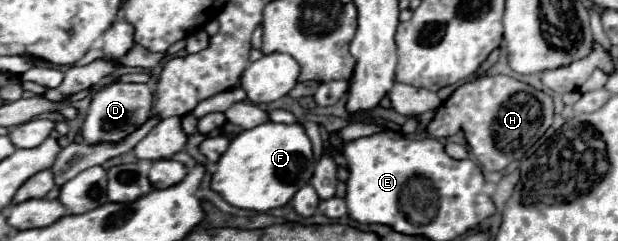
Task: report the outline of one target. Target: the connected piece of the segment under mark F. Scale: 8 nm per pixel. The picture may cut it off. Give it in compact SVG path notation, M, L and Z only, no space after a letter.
M259 124L235 136L229 148L217 160L217 170L211 176L211 188L231 206L255 212L285 206L293 194L303 188L315 170L311 140L299 124Z

